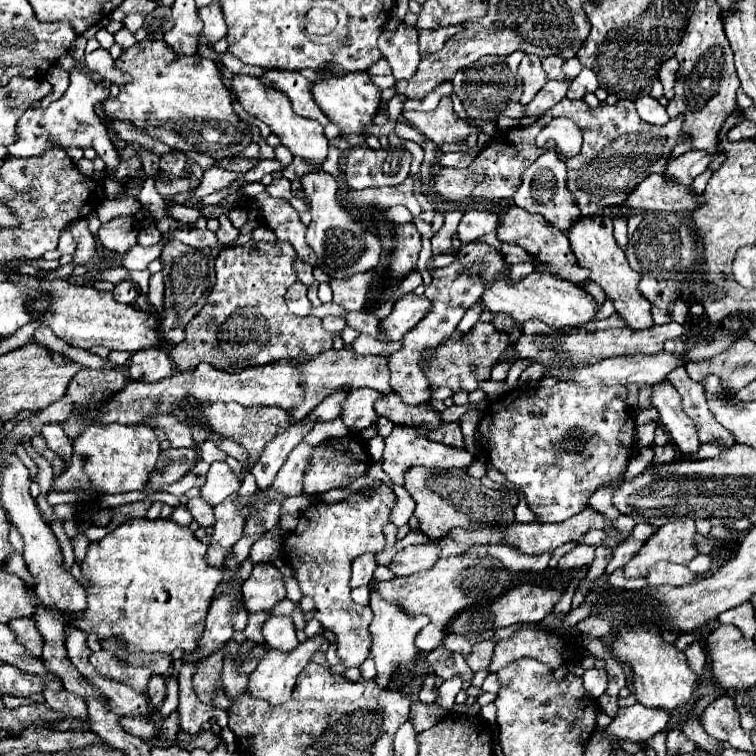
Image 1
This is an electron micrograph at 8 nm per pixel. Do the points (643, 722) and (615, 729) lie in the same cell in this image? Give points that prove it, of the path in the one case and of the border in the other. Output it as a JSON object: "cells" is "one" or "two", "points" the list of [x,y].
{"cells":"one","points":[[628,721]]}

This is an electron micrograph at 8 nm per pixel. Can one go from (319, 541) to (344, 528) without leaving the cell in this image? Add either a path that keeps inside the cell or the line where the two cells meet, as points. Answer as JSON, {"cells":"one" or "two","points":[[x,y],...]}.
{"cells":"one","points":[[333,537]]}

